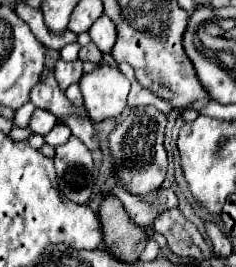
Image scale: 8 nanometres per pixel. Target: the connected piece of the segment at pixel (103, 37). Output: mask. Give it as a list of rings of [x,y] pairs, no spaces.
[[[101,16],[93,22],[93,26],[89,28],[89,34],[91,34],[91,40],[97,44],[97,48],[105,54],[109,54],[115,46],[115,38],[117,38],[117,30],[115,30],[115,24],[111,22],[111,18],[107,16]]]

